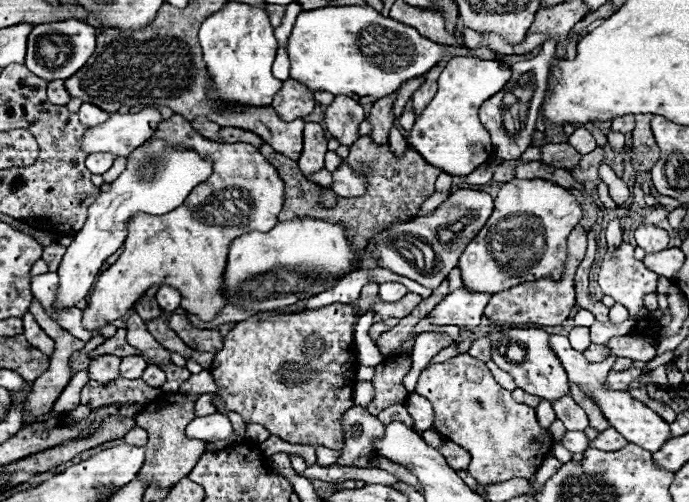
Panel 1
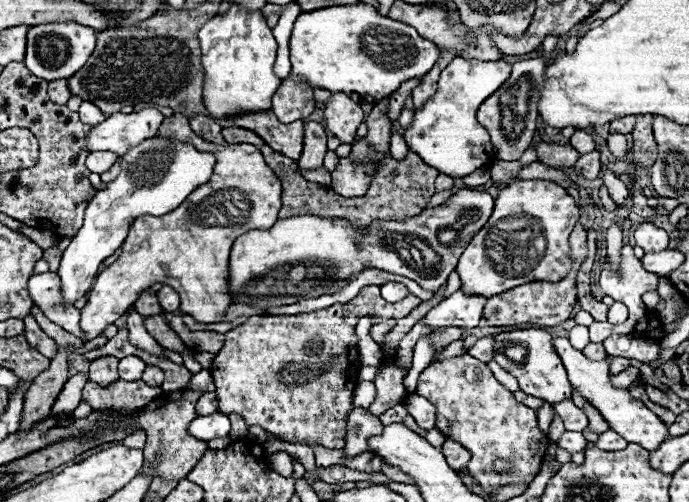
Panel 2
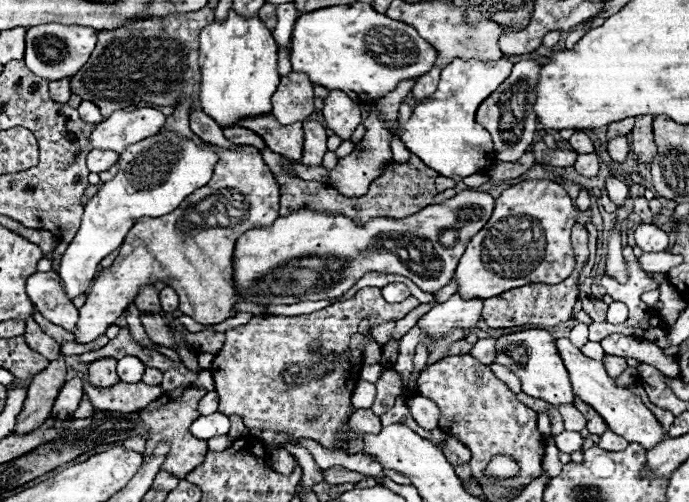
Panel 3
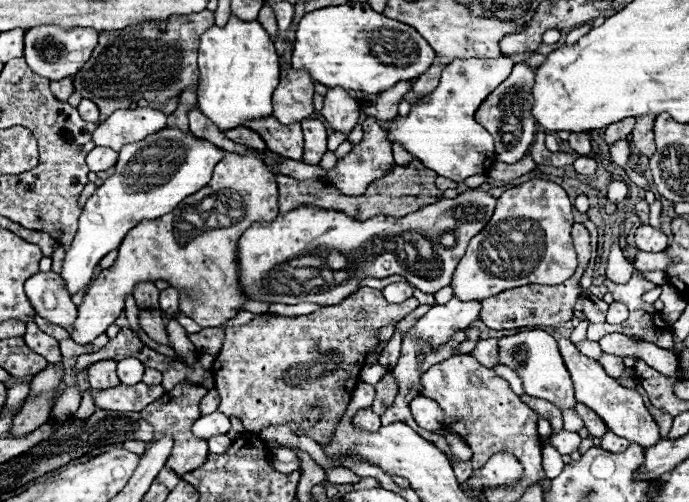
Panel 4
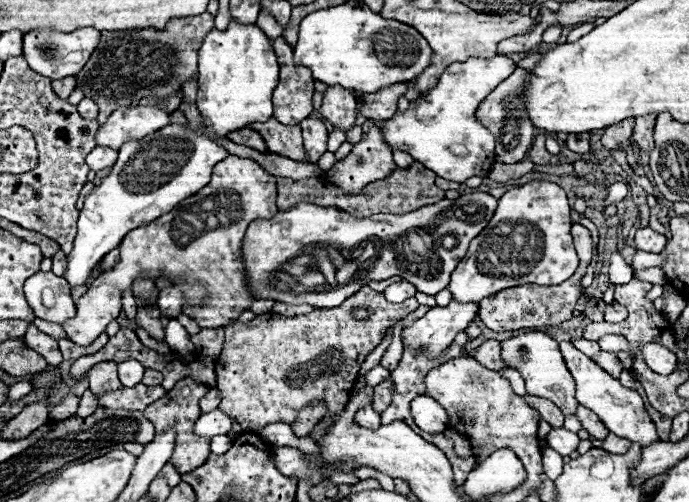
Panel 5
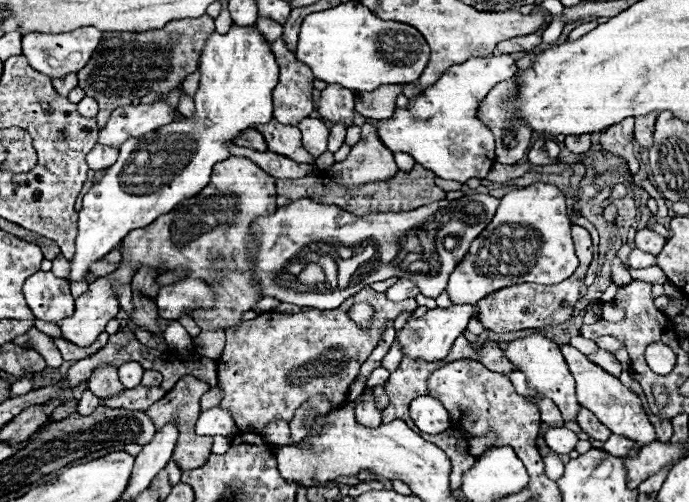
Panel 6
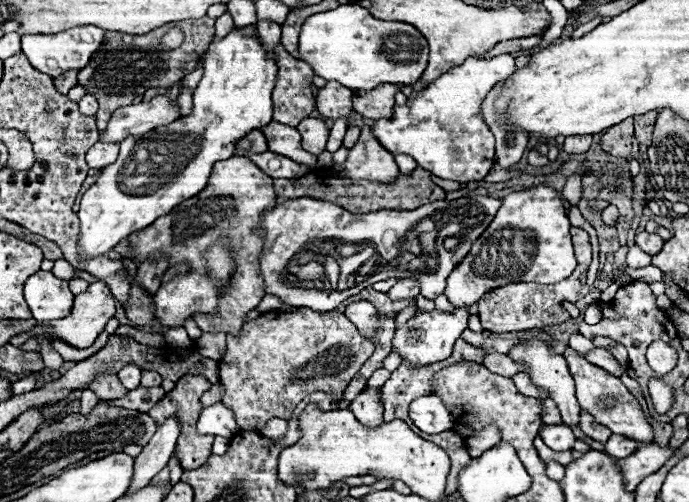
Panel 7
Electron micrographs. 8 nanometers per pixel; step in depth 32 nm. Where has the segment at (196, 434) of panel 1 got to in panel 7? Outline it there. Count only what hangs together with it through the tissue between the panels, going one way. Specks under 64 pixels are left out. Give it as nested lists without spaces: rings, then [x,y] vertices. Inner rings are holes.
[[[222,404],[204,408],[196,426],[198,426],[198,434],[212,434],[212,436],[224,436],[224,438],[230,438],[238,430],[232,410]]]

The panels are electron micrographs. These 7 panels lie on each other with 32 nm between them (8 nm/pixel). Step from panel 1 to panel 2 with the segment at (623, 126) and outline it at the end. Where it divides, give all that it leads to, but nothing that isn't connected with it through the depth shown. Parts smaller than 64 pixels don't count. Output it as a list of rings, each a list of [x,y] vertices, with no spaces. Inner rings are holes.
[[[624,116],[620,120],[610,122],[610,134],[630,134],[634,128],[634,116]]]

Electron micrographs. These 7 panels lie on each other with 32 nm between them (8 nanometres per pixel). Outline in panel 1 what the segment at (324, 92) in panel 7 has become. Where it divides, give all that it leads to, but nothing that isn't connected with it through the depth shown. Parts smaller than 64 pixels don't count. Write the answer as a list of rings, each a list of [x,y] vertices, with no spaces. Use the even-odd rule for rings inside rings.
[[[336,96],[324,114],[324,122],[326,122],[328,132],[342,146],[352,146],[360,138],[358,126],[364,120],[366,120],[364,108],[348,96]]]

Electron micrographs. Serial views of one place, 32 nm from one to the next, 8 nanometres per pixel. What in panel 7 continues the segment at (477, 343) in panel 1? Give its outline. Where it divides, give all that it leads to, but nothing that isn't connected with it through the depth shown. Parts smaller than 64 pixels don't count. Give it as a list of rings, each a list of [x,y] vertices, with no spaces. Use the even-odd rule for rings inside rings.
[[[486,350],[484,366],[490,372],[500,374],[500,376],[512,376],[516,372],[524,372],[524,366],[520,362],[514,362],[506,354],[500,354],[500,352],[494,352],[494,350]]]

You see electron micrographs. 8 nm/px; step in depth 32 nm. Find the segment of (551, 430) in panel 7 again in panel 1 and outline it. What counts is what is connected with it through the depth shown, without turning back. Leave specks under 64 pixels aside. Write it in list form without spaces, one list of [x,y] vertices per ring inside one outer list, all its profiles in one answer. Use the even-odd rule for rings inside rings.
[[[574,430],[574,432],[566,432],[564,438],[562,438],[562,444],[574,454],[584,454],[588,450],[588,436],[584,434],[584,430]]]

